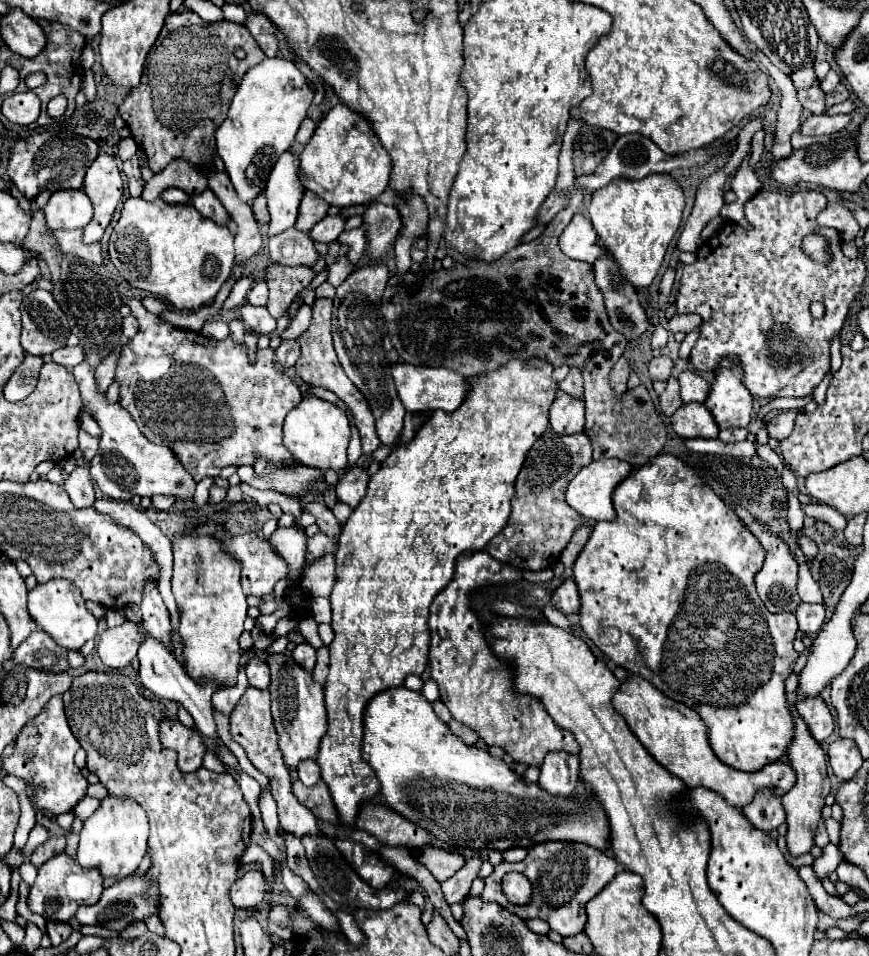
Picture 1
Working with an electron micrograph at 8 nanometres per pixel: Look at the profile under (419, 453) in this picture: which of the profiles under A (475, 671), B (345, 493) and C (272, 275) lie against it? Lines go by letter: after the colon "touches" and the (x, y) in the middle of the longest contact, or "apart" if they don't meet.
A: touches (443, 588)
B: touches (364, 495)
C: apart

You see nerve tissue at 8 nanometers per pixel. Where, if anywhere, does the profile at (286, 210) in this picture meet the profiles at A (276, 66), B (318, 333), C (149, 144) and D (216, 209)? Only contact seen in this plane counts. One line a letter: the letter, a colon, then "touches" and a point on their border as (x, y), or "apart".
A: touches (272, 169)
B: apart
C: apart
D: apart

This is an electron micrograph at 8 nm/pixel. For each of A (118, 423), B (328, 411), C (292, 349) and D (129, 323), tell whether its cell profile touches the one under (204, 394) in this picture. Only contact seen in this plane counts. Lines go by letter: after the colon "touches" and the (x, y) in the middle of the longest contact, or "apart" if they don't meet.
A: touches (157, 443)
B: touches (283, 432)
C: touches (273, 362)
D: touches (138, 326)

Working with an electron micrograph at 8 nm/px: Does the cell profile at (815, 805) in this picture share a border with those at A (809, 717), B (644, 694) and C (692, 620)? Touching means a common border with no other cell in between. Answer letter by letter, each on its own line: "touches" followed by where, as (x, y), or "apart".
A: touches (806, 725)
B: touches (795, 780)
C: touches (794, 727)

